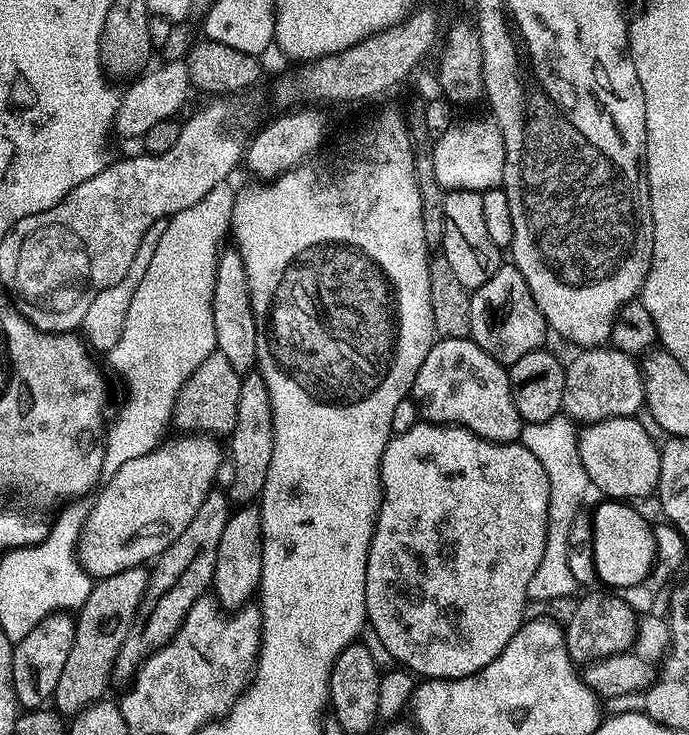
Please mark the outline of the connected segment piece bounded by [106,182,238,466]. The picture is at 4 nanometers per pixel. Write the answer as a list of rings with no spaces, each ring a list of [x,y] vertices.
[[[225,182],[214,186],[210,194],[203,196],[202,202],[194,202],[194,206],[186,206],[186,210],[167,217],[162,238],[158,238],[158,246],[150,258],[150,266],[146,266],[146,274],[142,274],[142,282],[138,282],[134,298],[130,298],[130,310],[126,310],[122,338],[118,338],[118,346],[106,354],[109,366],[124,379],[124,388],[128,391],[124,396],[124,405],[117,410],[112,425],[106,428],[106,460],[109,465],[119,466],[127,457],[141,456],[162,443],[166,436],[164,431],[168,424],[170,428],[173,423],[176,399],[184,384],[194,370],[198,370],[200,363],[216,351],[212,309],[218,255],[216,243],[232,227],[232,211],[238,192],[230,185]]]

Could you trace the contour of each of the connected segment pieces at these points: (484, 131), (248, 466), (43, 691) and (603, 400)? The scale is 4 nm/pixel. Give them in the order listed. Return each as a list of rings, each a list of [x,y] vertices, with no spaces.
[[[495,119],[468,120],[465,124],[453,123],[440,136],[435,137],[432,157],[434,174],[445,190],[487,192],[504,183],[504,139]]]
[[[259,371],[243,373],[238,398],[238,418],[234,422],[230,440],[232,440],[230,458],[234,462],[234,482],[226,489],[228,498],[236,506],[251,504],[266,486],[266,470],[270,470],[270,458],[274,458],[272,399],[270,390]]]
[[[54,614],[34,626],[26,638],[15,641],[12,649],[12,685],[16,691],[16,703],[21,709],[39,710],[52,700],[62,666],[66,666],[66,658],[70,658],[75,633],[75,619],[66,614]]]
[[[611,346],[586,348],[575,353],[572,361],[567,361],[564,369],[563,411],[576,422],[595,422],[619,416],[636,416],[645,407],[644,374],[641,365],[633,357]]]

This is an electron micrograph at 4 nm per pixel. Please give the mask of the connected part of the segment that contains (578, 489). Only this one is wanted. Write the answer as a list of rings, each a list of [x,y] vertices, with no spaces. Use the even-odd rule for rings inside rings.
[[[561,414],[554,418],[546,418],[546,422],[534,422],[533,424],[524,424],[520,429],[519,443],[526,446],[526,450],[530,450],[530,454],[534,454],[534,458],[538,458],[538,462],[542,462],[542,470],[546,470],[546,478],[550,482],[550,502],[548,503],[548,525],[546,526],[546,550],[542,554],[542,562],[538,562],[538,570],[534,570],[534,578],[530,578],[530,586],[528,587],[528,599],[529,601],[536,602],[536,600],[564,600],[567,596],[572,596],[578,591],[578,585],[574,574],[570,574],[570,566],[566,559],[566,550],[568,549],[568,539],[570,538],[570,530],[572,529],[572,523],[574,518],[585,507],[584,495],[590,492],[590,481],[586,474],[586,466],[582,466],[582,456],[578,454],[578,428],[575,423],[567,415]]]

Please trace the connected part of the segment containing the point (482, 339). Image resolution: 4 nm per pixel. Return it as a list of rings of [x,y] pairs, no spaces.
[[[501,263],[494,278],[475,289],[471,298],[470,338],[500,364],[511,366],[525,354],[539,352],[545,347],[544,339],[550,336],[550,329],[544,321],[542,310],[538,310],[534,302],[534,294],[530,294],[530,286],[526,286],[526,278],[522,278],[515,264]]]

